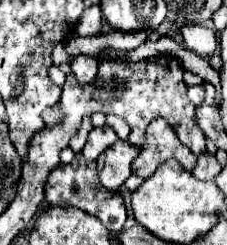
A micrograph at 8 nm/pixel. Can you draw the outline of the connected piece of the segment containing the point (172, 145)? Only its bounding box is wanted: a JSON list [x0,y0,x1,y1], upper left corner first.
[133,117,197,179]

